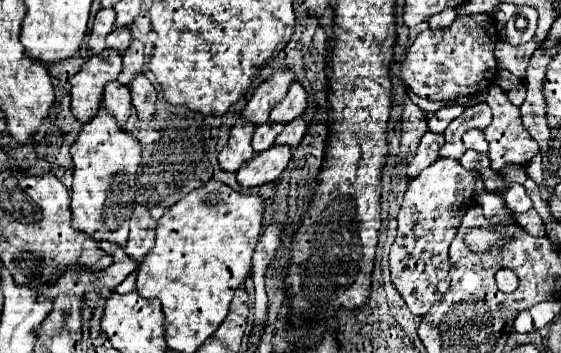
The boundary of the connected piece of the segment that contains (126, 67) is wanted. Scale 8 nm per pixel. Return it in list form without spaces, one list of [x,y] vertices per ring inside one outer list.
[[[132,40],[122,56],[122,72],[118,76],[120,84],[130,84],[134,74],[142,70],[142,64],[144,64],[144,44],[140,40]]]

